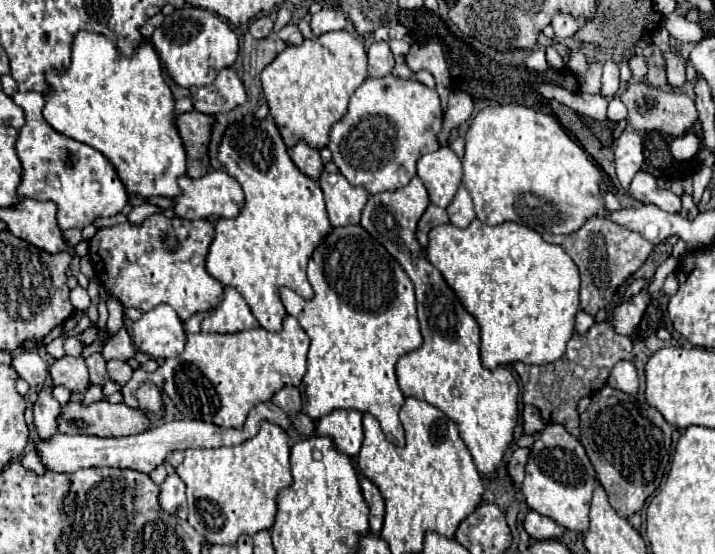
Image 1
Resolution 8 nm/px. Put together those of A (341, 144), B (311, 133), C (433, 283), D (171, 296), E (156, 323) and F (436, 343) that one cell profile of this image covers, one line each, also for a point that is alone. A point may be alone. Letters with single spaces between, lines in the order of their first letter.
A
B
C F
D
E

